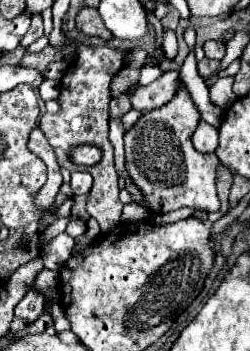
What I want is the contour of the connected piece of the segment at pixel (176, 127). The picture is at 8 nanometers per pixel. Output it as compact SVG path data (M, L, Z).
M181 85L177 95L163 107L153 109L151 113L145 113L131 131L125 133L125 157L127 157L127 173L131 181L137 185L137 189L143 193L145 201L143 207L149 213L169 213L181 207L197 207L201 211L219 211L219 199L217 199L217 163L219 159L215 155L203 155L195 151L191 145L191 133L195 131L195 125L199 125L199 111L195 109L189 91Z

